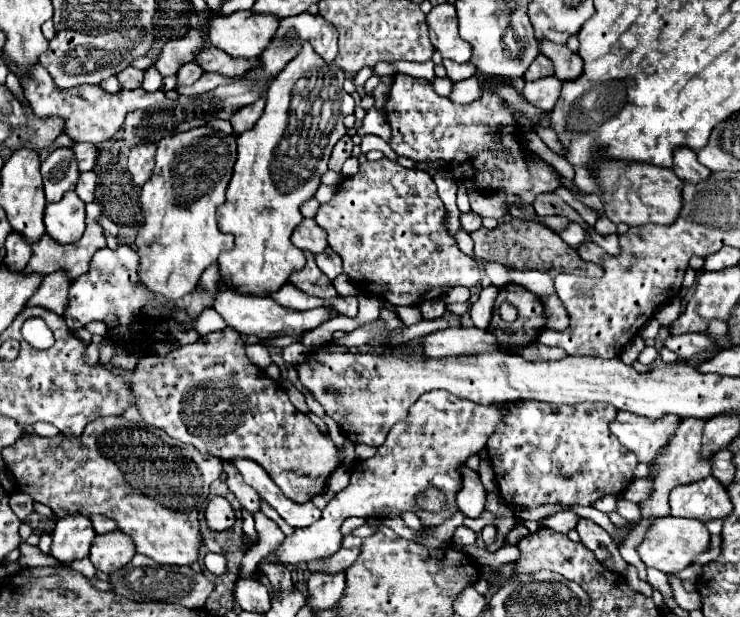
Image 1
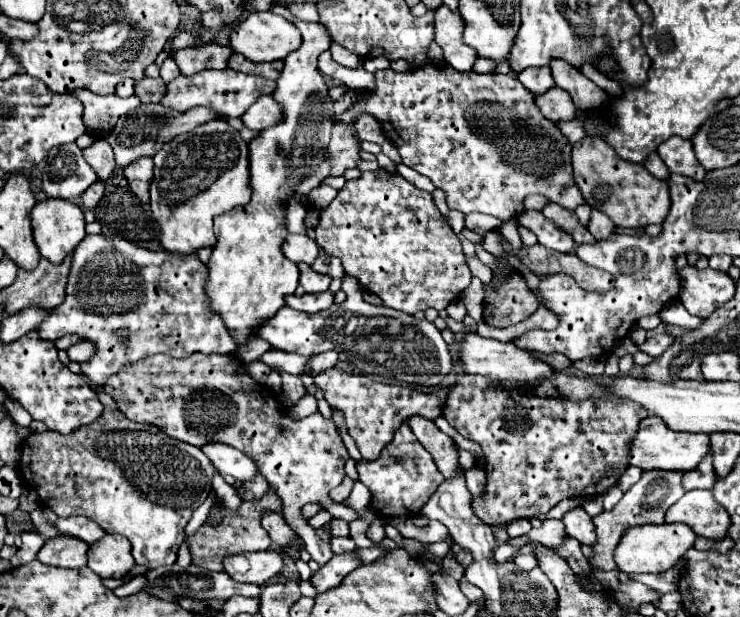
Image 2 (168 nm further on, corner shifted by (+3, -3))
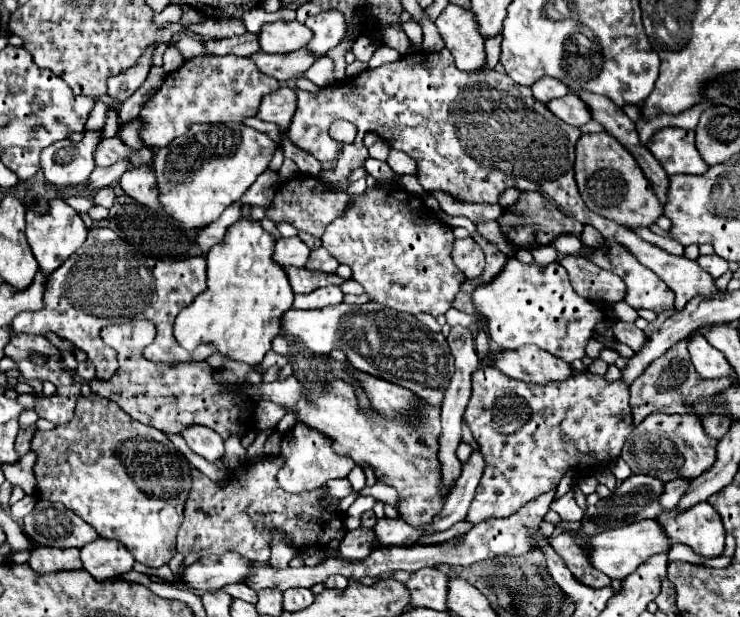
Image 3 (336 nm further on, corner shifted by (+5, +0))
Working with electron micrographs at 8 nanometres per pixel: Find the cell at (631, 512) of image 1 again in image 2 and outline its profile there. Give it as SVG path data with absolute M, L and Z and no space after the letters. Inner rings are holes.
M613 486L613 488L609 488L609 492L605 492L605 496L603 496L603 504L605 504L605 510L611 510L619 500L621 500L621 496L623 496L623 492L617 488L617 486Z

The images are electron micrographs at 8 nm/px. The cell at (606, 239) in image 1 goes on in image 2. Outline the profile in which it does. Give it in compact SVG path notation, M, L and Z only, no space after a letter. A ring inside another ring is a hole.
M549 202L541 212L561 232L569 234L575 240L575 244L593 244L595 242L595 238L591 236L591 232L579 224L575 212L569 212L569 210L565 210L565 208L561 208L559 204L553 204L553 202Z

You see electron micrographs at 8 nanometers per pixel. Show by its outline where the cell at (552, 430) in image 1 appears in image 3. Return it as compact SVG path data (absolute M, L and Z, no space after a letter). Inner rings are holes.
M489 365L477 369L471 377L471 399L465 407L463 423L471 429L485 459L485 471L467 513L467 521L473 525L491 517L509 517L517 513L535 497L553 491L571 468L584 473L593 465L615 462L627 437L635 429L629 405L629 387L623 381L607 381L603 375L593 373L575 373L565 381L533 385L511 379ZM588 457L594 458L589 465L586 464Z

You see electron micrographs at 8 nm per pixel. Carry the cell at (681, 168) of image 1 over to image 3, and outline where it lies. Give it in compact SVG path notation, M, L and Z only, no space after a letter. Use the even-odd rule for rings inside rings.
M665 127L649 139L647 149L669 175L703 175L709 169L709 165L701 159L699 151L695 149L695 133L687 129Z

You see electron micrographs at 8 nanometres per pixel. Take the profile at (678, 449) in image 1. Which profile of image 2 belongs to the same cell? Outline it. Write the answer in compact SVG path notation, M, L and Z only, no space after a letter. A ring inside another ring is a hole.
M661 470L643 472L641 480L629 492L625 492L625 496L617 502L617 506L611 512L603 510L601 514L593 518L595 532L597 532L597 544L593 544L593 556L589 560L591 570L607 572L607 570L617 568L613 562L613 552L615 552L617 542L621 540L621 534L627 528L633 528L639 524L661 524L663 522L665 512L685 494L681 486L681 476L683 472L661 472Z

